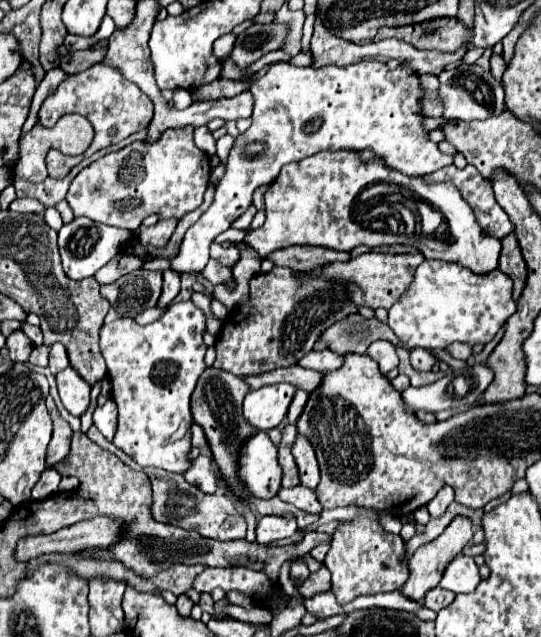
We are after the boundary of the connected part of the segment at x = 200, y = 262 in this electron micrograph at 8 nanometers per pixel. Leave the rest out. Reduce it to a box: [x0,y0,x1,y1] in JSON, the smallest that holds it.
[171,61,453,273]

